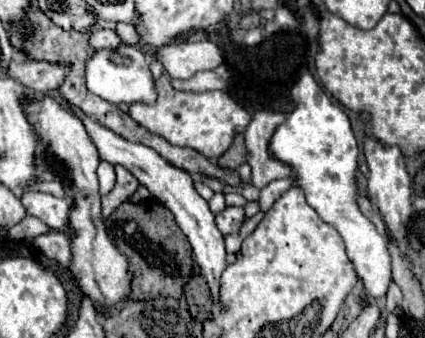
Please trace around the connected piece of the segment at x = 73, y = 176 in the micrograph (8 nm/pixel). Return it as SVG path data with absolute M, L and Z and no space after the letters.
M50 97L38 99L36 105L28 105L28 119L32 121L38 135L50 143L50 151L70 171L70 193L74 203L74 209L68 217L68 225L74 231L74 237L70 239L72 273L78 277L82 293L88 293L96 307L116 305L120 299L128 297L132 275L128 273L128 261L124 261L124 255L116 249L116 245L112 245L112 241L108 241L108 233L104 229L104 223L100 221L100 193L96 179L96 167L100 163L100 157L96 153L96 147L92 145L84 125L80 125L80 119L70 111L62 109Z

